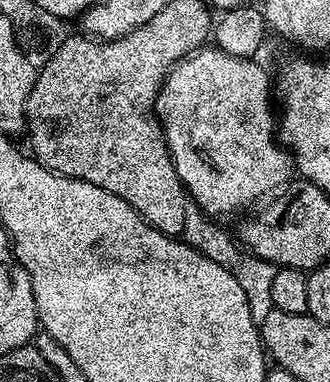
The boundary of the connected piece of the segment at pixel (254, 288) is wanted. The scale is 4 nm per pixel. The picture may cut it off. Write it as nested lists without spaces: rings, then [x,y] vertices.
[[[190,207],[187,218],[183,218],[183,230],[180,239],[190,244],[195,250],[202,252],[211,262],[219,262],[223,270],[227,270],[243,286],[243,294],[247,294],[247,306],[251,306],[251,318],[262,321],[274,307],[271,302],[271,282],[275,278],[278,267],[276,264],[267,262],[263,258],[254,256],[252,251],[246,250],[232,235],[229,236],[220,228],[216,219],[210,218],[200,208]]]

